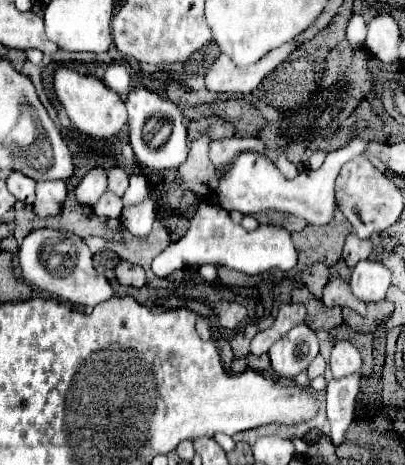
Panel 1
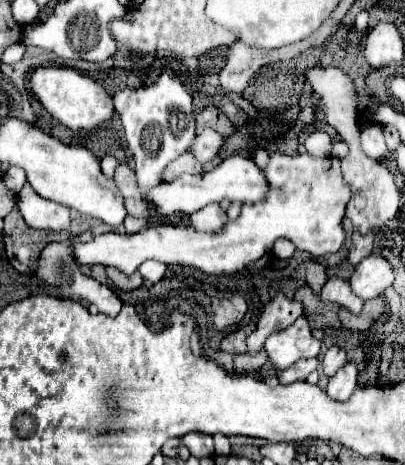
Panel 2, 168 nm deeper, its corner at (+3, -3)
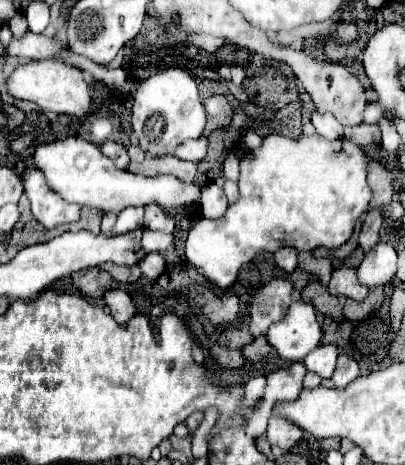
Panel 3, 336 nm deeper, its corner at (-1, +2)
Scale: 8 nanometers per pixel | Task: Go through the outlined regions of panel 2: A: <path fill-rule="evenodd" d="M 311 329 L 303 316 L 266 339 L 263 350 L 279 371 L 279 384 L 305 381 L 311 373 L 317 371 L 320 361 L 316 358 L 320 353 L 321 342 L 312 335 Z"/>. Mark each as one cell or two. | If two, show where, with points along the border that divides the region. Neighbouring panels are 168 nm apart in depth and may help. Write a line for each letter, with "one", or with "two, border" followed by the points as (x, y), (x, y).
A: two, border (315, 358), (300, 358), (279, 372)

